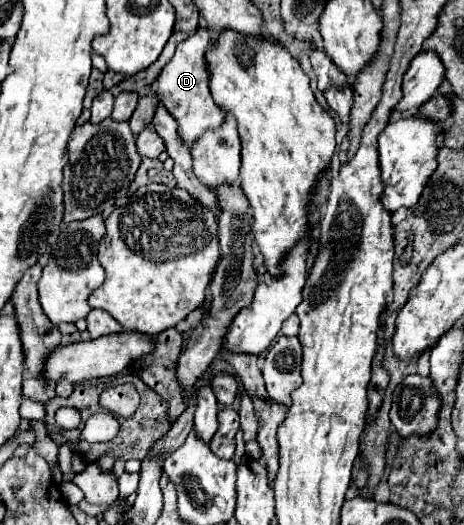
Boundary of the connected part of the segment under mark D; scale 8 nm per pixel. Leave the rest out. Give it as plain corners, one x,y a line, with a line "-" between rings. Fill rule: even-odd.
203,27
197,29
195,35
191,35
189,39
177,45
173,59
167,63
167,67
161,71
157,79
157,97
167,107
167,111
177,119
181,139
187,145
191,145
207,129
217,129
225,119
225,113
221,111
219,105
215,105
209,93
209,71
207,71
205,53
207,49
213,47
213,43
215,41
207,29

